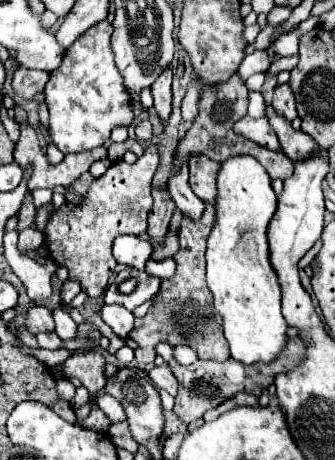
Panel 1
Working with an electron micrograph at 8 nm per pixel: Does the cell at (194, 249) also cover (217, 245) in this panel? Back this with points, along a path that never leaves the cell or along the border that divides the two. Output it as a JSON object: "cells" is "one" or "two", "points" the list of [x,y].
{"cells":"two","points":[[214,204],[216,220],[207,240],[207,251],[205,254],[207,286],[212,292],[213,302]]}

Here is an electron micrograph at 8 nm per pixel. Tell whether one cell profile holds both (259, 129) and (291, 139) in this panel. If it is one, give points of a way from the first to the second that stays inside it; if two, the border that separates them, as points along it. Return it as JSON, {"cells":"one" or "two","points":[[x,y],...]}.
{"cells":"two","points":[[266,116],[266,119],[268,119],[270,127],[272,127],[274,133],[276,133],[277,138],[279,139],[281,145],[281,152]]}

